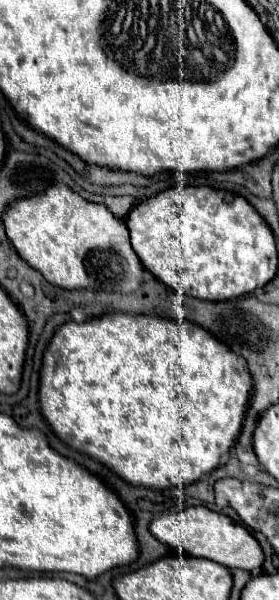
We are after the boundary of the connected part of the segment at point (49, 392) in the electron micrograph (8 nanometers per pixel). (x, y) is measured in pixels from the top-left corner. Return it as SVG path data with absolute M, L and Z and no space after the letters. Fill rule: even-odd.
M106 313L94 319L88 319L84 323L68 321L60 325L50 341L50 345L44 351L42 357L42 371L40 371L40 385L38 385L38 399L40 399L40 411L50 429L56 433L56 437L72 447L74 451L86 453L110 471L114 471L120 479L124 479L132 487L148 487L148 489L170 489L173 487L185 487L198 481L202 475L210 473L220 465L222 455L230 451L234 445L234 439L240 433L242 419L246 413L246 405L250 399L252 381L248 375L248 367L240 355L230 351L226 345L216 341L208 331L202 331L196 323L190 321L178 321L178 319L160 319L150 315L126 315L126 313Z

